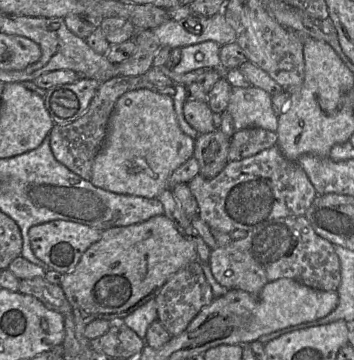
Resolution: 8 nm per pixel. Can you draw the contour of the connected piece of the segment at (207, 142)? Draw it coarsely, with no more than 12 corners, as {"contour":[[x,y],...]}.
{"contour":[[218,128],[194,139],[200,175],[229,162],[230,139]]}

